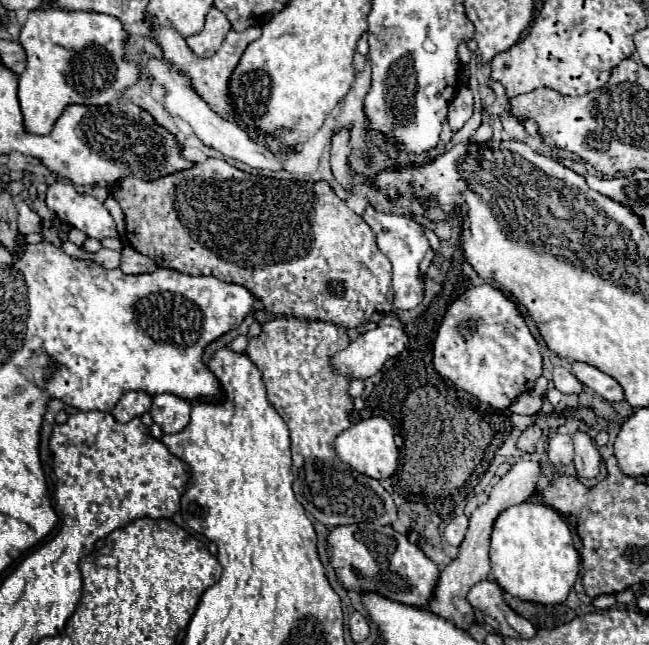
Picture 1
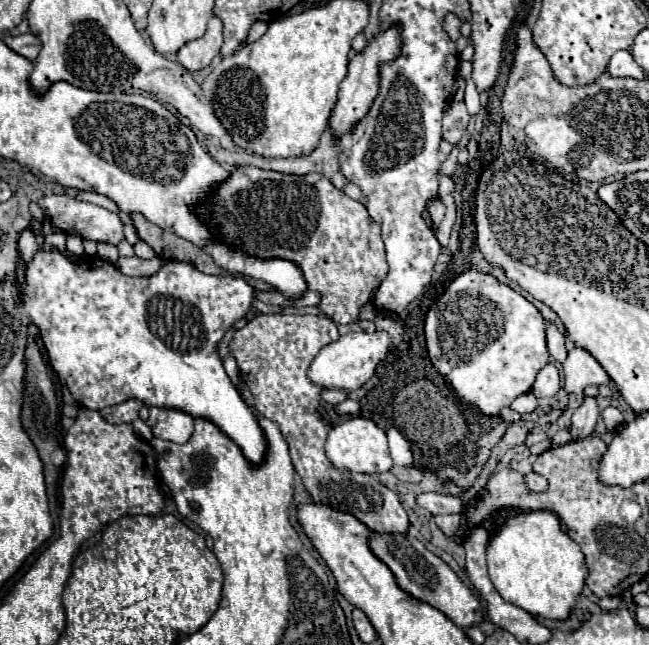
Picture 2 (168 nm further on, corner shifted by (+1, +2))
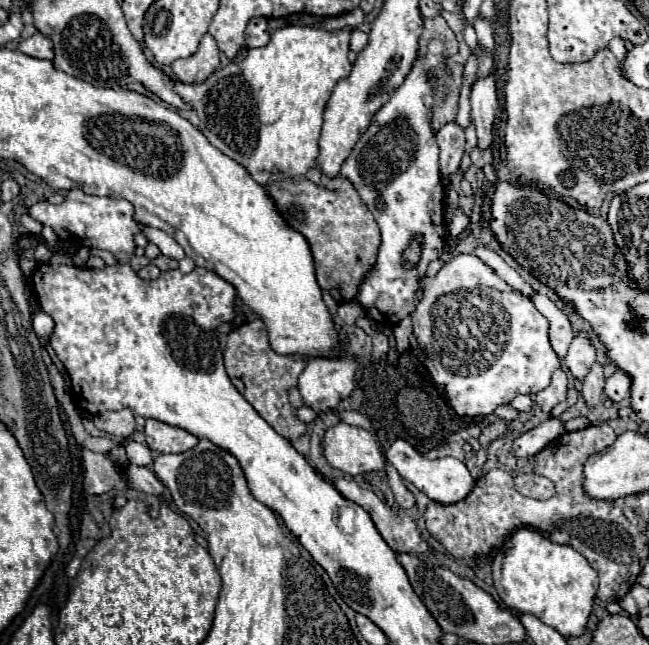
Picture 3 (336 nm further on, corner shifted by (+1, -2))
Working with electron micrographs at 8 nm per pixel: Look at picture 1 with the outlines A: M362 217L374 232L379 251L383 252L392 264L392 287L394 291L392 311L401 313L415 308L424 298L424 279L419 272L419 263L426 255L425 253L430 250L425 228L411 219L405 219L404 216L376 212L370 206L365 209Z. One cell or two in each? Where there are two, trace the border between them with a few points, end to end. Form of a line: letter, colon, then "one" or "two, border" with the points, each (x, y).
A: one

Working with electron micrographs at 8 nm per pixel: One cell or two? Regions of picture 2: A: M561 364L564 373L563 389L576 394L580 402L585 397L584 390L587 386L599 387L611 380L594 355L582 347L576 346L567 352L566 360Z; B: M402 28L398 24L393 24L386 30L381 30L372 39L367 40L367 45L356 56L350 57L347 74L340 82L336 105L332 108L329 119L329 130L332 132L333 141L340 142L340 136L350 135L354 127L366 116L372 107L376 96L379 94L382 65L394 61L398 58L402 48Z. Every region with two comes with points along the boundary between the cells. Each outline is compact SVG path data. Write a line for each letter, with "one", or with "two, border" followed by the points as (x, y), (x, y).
A: one
B: one

